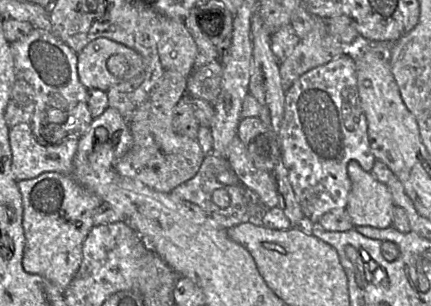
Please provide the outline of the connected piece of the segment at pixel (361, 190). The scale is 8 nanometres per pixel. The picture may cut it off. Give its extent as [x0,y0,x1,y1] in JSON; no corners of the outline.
[347,161,396,228]

